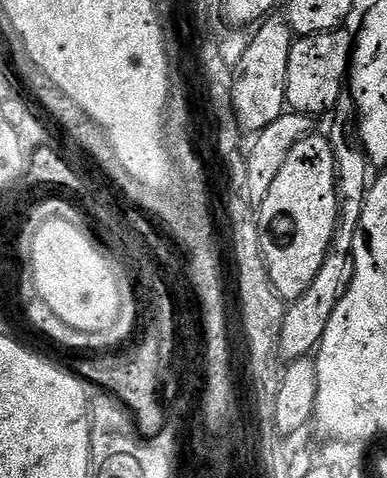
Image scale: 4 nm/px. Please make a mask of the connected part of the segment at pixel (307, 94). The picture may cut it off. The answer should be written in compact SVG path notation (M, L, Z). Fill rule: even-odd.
M341 27L338 29L331 29L325 33L315 33L314 35L306 35L305 37L297 36L292 43L292 50L290 51L290 67L286 67L286 99L288 100L287 108L294 113L303 113L305 117L313 119L319 119L323 113L331 114L335 110L336 106L341 104L342 97L340 92L343 94L346 89L346 82L348 79L348 71L352 64L352 47L354 44L353 34L347 33L347 28Z

